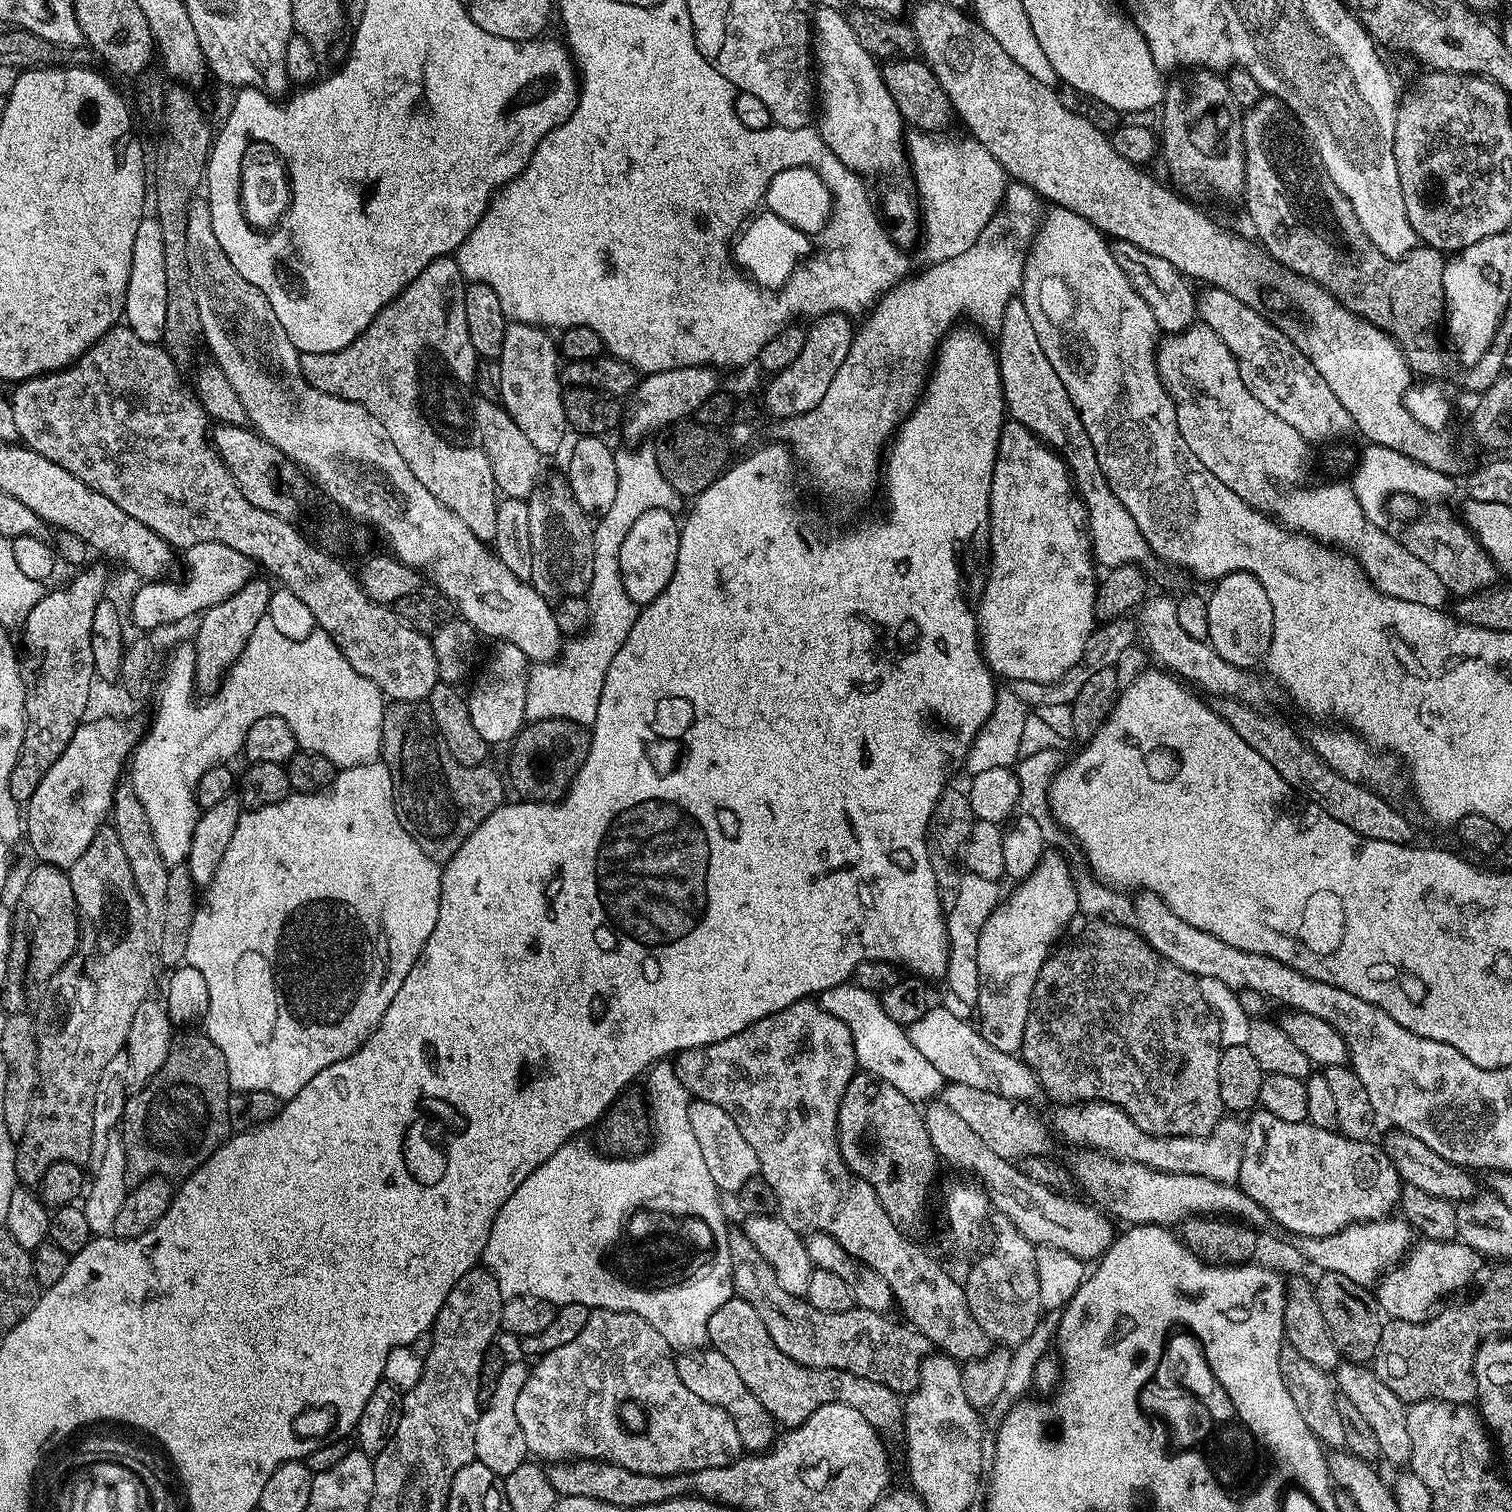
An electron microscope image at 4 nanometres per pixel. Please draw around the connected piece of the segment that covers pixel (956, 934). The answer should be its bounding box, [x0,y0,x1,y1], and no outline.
[947,872,1002,1006]

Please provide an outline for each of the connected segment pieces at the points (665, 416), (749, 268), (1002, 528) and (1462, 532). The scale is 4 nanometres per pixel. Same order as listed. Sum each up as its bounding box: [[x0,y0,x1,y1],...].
[[626,366,718,436],[731,210,814,290],[978,419,1098,682],[1402,512,1498,596]]

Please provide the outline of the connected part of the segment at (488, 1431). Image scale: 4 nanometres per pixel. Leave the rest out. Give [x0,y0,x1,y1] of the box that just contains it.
[474,1360,530,1478]

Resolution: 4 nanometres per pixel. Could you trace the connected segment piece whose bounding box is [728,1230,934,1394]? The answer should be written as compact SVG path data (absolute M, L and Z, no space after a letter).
M743 1230L729 1231L728 1245L735 1295L758 1310L758 1318L766 1322L778 1350L802 1366L846 1370L860 1378L870 1378L870 1382L878 1382L898 1394L916 1389L922 1362L934 1348L921 1332L904 1322L895 1324L892 1320L884 1320L888 1319L885 1313L859 1306L845 1312L818 1310L805 1297L790 1294L778 1284L770 1262L758 1254L754 1242L746 1238Z

